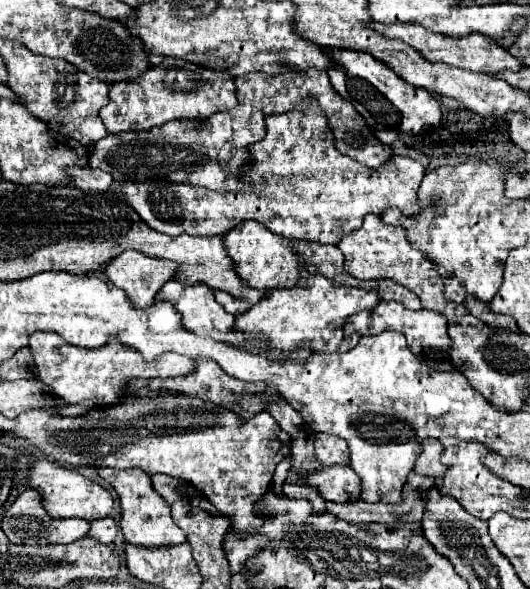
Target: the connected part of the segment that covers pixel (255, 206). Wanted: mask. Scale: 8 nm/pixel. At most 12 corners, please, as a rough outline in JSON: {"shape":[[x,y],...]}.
{"shape":[[317,102],[267,116],[253,191],[175,184],[147,226],[225,236],[253,218],[337,244],[371,212],[421,212],[423,164],[339,154]]}

